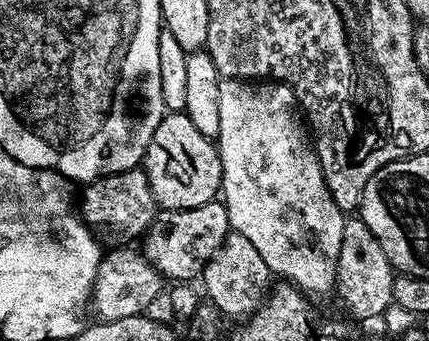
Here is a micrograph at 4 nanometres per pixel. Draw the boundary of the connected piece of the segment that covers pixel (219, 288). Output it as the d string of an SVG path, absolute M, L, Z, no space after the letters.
M229 231L214 258L206 262L202 277L204 292L208 295L205 297L228 318L247 318L260 309L270 291L268 280L270 281L270 273L266 262L262 262L262 254L258 254L258 250L254 250L254 245L242 238L242 234L234 231Z

